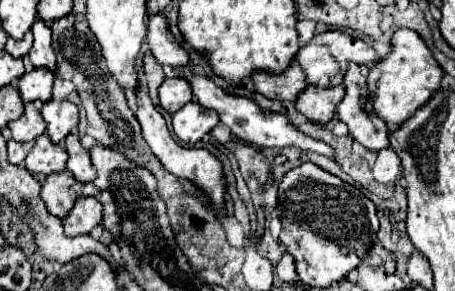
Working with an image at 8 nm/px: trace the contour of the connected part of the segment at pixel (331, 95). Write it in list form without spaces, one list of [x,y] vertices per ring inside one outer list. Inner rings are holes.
[[[307,86],[299,92],[299,98],[295,100],[295,108],[305,114],[311,122],[323,124],[329,122],[335,116],[335,108],[341,102],[345,94],[345,88],[333,86],[333,88],[319,88],[319,86]]]

